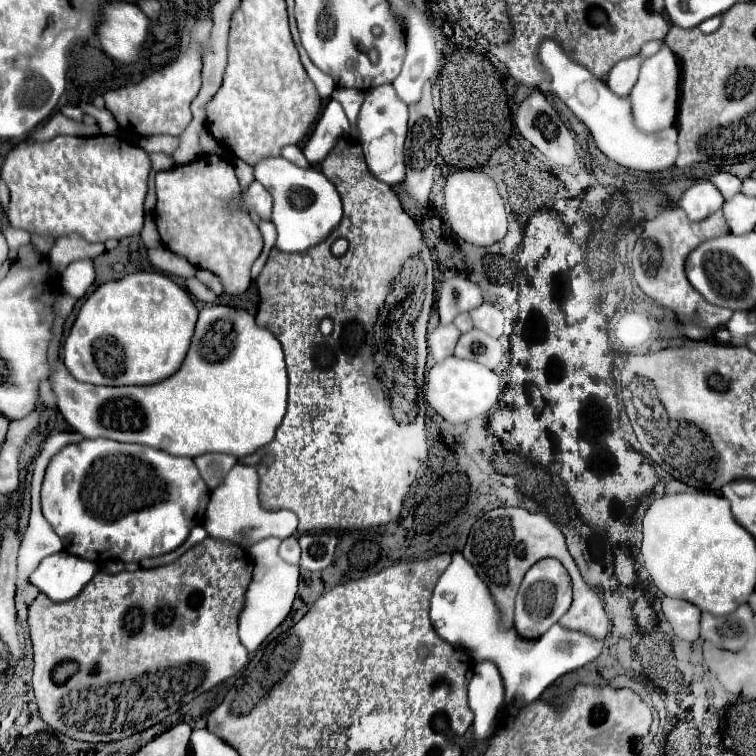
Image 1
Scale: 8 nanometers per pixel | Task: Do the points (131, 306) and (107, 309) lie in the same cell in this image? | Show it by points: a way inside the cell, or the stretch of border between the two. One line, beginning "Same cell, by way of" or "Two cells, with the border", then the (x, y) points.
Same cell, by way of (107, 302)

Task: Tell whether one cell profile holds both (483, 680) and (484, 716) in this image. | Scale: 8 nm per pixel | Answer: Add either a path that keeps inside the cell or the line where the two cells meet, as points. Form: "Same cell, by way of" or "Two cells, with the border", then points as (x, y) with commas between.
Same cell, by way of (479, 698)

